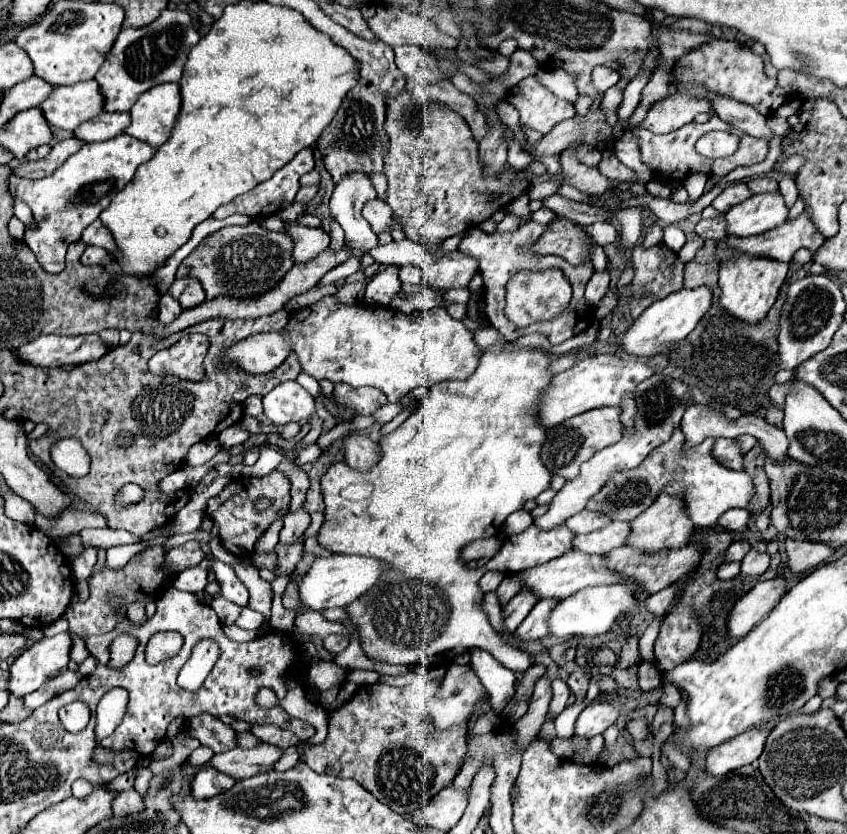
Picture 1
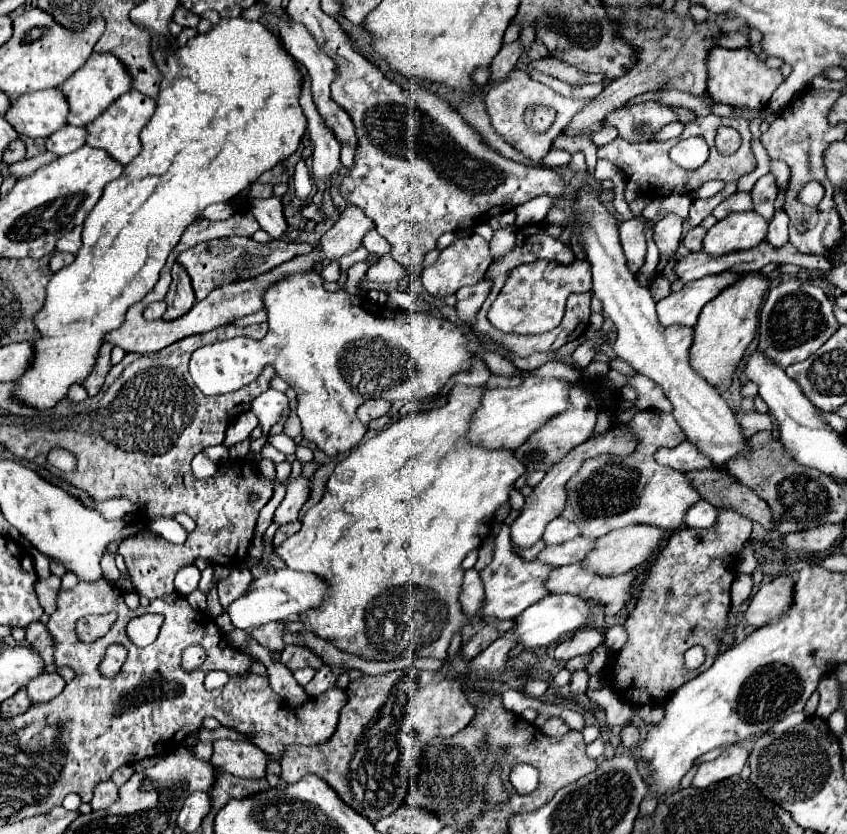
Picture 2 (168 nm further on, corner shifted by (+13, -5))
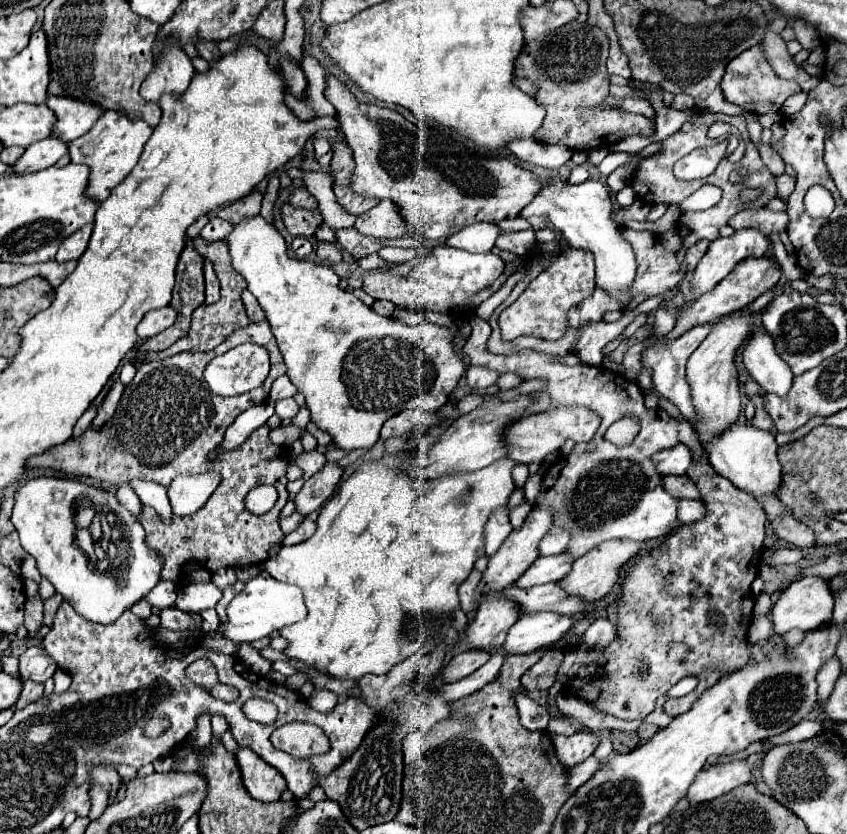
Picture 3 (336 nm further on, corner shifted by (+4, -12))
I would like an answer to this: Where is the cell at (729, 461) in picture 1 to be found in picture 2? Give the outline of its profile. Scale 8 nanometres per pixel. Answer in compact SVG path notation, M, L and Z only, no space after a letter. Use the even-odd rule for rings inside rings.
M685 441L673 449L659 449L655 459L661 463L661 465L669 465L677 471L683 471L683 473L689 473L689 471L703 471L703 469L711 469L713 467L713 461L703 455L699 451L697 445Z

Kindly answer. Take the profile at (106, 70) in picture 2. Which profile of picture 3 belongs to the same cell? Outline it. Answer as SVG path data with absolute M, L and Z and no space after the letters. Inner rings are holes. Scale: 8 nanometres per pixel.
M48 96L46 106L56 114L56 124L50 136L64 142L72 142L86 134L100 114L104 114L104 110L98 110L98 106L86 106L86 102L74 102L74 98Z

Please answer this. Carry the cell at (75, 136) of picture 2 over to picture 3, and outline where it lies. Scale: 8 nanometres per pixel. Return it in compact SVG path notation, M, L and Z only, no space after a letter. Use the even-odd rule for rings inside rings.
M44 138L26 148L26 152L14 162L14 174L32 174L54 166L64 154L68 154L68 144L54 138Z

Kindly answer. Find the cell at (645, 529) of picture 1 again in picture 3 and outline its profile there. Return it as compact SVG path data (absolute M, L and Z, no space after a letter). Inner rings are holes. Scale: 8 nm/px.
M610 540L610 542L604 542L600 546L594 546L588 554L584 554L582 558L574 560L570 574L566 578L562 578L560 584L566 590L566 594L570 594L574 598L584 598L586 602L598 602L612 590L612 586L620 578L618 576L620 568L634 554L638 554L640 548L642 548L642 542L630 542L630 540Z

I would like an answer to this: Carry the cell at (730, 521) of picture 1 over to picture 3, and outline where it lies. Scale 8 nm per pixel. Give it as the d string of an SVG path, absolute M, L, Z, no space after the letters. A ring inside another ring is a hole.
M678 498L678 520L682 524L688 522L696 522L704 518L704 506L700 500L686 500L686 498Z

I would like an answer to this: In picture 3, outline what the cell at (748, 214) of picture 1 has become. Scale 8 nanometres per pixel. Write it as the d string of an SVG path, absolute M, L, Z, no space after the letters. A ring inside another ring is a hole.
M740 230L730 238L718 238L708 246L708 252L700 258L690 284L692 298L712 290L732 268L748 256L764 256L770 240L760 230Z

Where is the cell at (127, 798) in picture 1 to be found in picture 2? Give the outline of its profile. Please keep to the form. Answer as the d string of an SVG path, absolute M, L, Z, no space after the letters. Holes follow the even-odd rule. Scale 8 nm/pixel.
M105 781L105 783L99 783L97 785L97 789L93 793L93 799L91 799L91 807L93 807L93 811L107 809L117 799L119 799L119 789L115 787L113 781Z

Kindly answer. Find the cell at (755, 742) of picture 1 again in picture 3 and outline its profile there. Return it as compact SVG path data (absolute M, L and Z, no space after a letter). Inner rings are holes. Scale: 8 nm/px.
M734 760L728 764L714 764L708 770L700 770L690 784L686 798L692 804L710 802L722 794L728 794L740 784L752 778L752 768L744 760Z

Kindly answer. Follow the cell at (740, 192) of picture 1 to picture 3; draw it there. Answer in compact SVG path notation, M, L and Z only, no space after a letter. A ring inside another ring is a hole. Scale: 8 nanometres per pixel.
M756 208L756 210L744 210L742 214L736 214L730 220L730 226L734 230L744 230L744 228L756 228L762 230L766 236L772 232L780 234L786 232L790 224L790 218L786 212L772 212L770 208Z

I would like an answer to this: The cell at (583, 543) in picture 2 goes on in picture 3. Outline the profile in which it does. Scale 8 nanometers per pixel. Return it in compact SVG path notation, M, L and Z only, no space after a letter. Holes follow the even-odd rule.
M558 554L558 556L540 556L516 582L516 588L530 588L536 584L548 584L548 582L558 582L562 580L572 566L572 558L568 554Z

